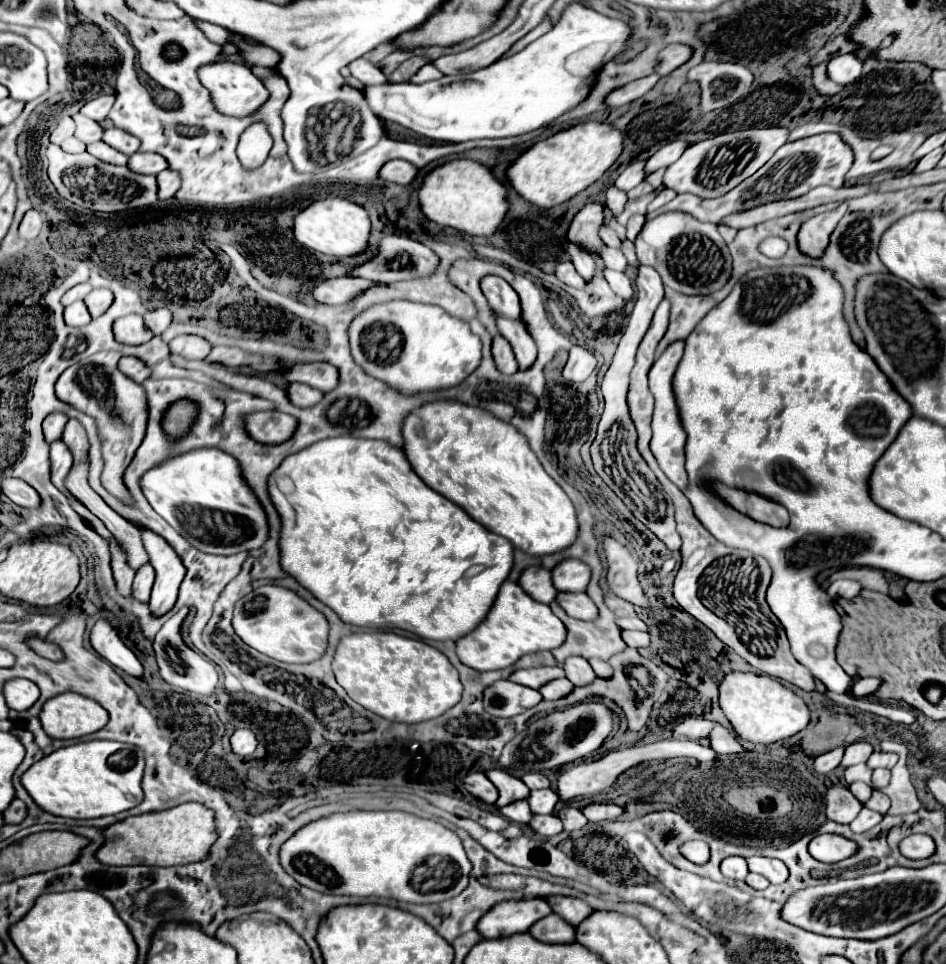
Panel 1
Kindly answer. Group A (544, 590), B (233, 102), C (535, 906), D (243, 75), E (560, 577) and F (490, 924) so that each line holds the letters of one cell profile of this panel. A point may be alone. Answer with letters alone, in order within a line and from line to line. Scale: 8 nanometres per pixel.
A
B D
C F
E

